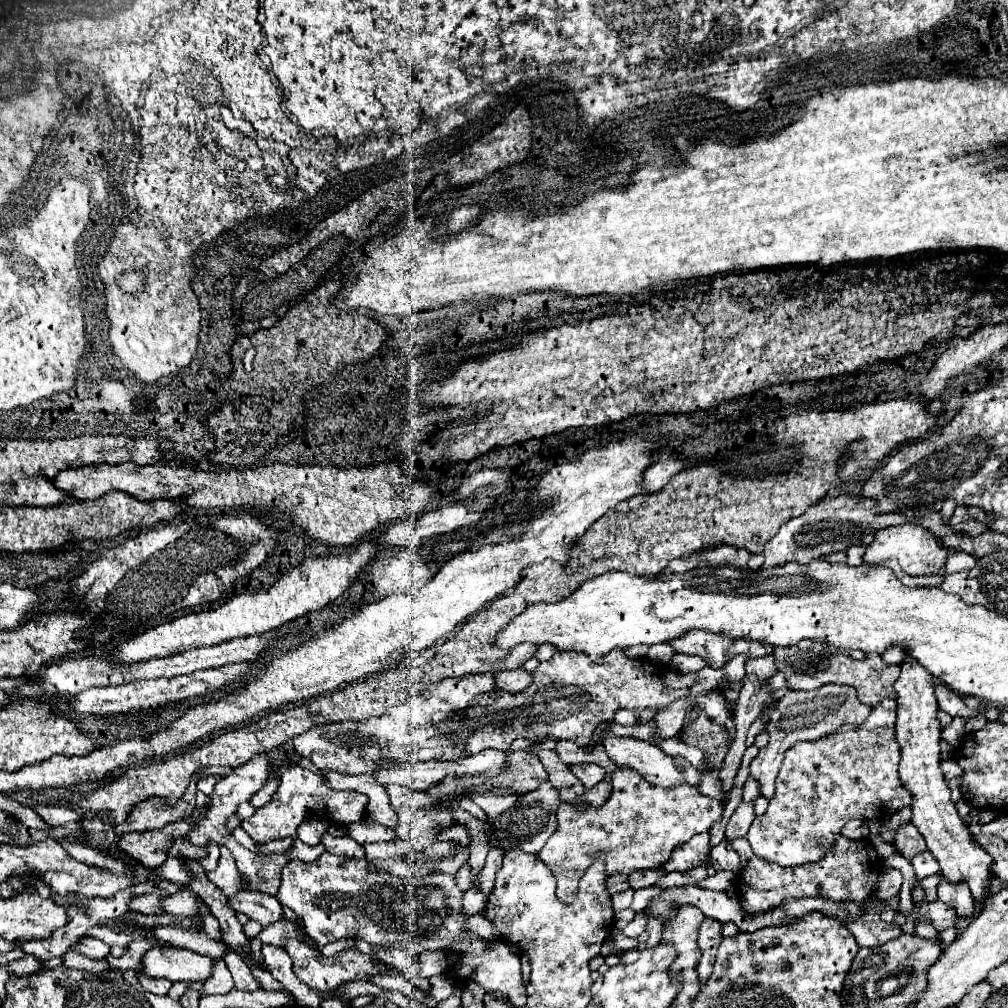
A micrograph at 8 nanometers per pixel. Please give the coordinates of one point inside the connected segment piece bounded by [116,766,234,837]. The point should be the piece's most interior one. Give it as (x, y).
(151, 814)

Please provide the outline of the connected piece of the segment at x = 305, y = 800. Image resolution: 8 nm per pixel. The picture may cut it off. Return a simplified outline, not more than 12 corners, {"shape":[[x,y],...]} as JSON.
{"shape":[[280,767],[272,799],[242,821],[256,843],[294,837],[311,815],[350,825],[368,797]]}

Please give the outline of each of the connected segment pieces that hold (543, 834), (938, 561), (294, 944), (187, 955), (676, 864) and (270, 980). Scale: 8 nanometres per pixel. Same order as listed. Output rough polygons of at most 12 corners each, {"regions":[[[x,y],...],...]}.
{"regions":[[[544,779],[494,823],[488,845],[538,855],[558,825]],[[914,523],[878,531],[868,565],[898,559],[908,575],[944,575],[948,551]],[[304,941],[284,943],[294,975],[320,995],[344,983],[386,975],[386,965],[358,949],[332,957]],[[150,949],[144,973],[170,981],[206,981],[214,959],[190,949]],[[708,833],[694,835],[678,845],[664,871],[688,871],[706,865],[710,851]],[[252,967],[253,975],[263,990],[282,991],[280,982],[258,967]]]}

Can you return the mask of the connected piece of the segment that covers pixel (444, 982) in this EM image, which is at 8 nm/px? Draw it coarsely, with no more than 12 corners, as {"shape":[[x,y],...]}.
{"shape":[[446,975],[430,977],[430,997],[444,1001],[454,985]]}

